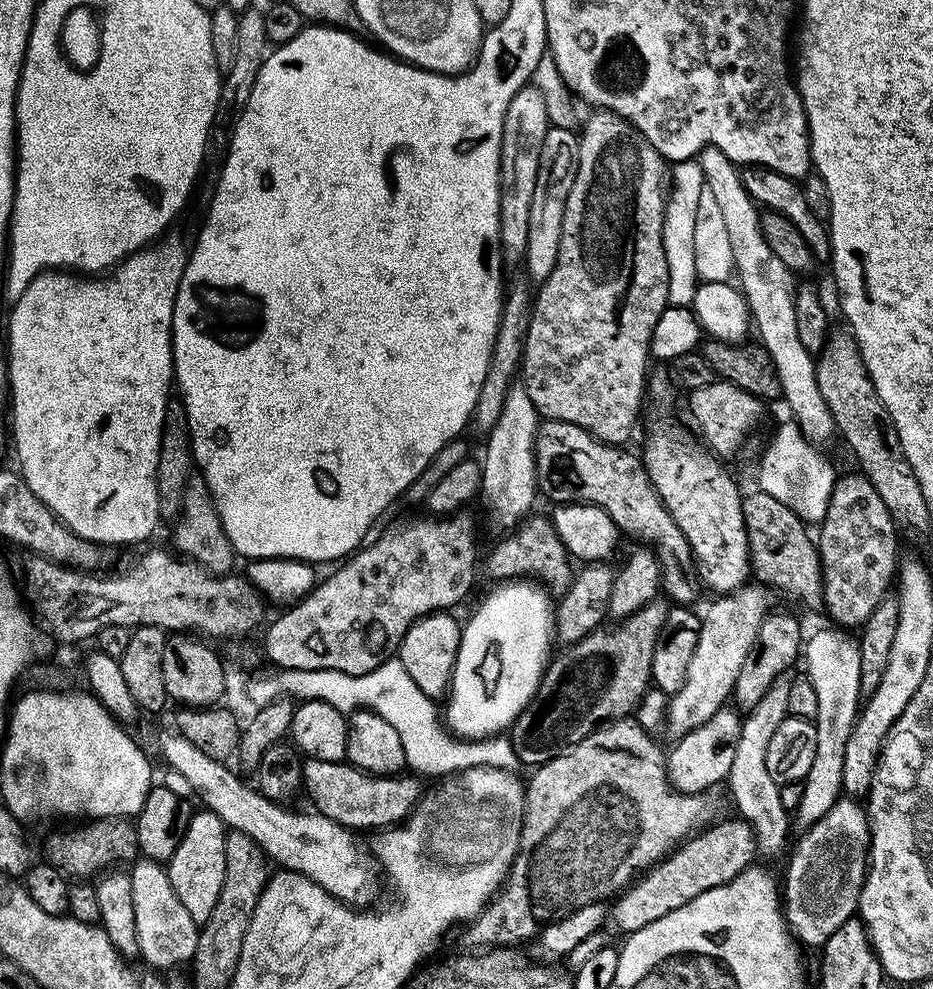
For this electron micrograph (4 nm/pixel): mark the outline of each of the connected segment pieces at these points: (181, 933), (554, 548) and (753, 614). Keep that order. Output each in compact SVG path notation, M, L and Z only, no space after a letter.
M147 858L137 859L130 868L130 894L134 896L139 959L153 964L156 970L172 968L175 964L187 965L196 955L200 928L194 918L190 918L186 906L178 902L178 894L174 894L174 886L170 886L165 865Z
M535 516L525 519L515 531L505 535L508 537L489 554L488 572L496 582L508 582L513 578L535 578L545 589L563 594L572 583L574 568L568 565L570 557L551 519L544 517L543 520L542 517Z
M752 587L738 588L734 592L713 599L716 601L709 606L708 613L703 613L698 634L698 650L694 650L694 658L690 660L690 670L686 672L686 682L682 686L682 690L678 690L678 694L671 697L666 709L666 728L668 724L668 732L672 738L685 736L690 730L702 726L702 722L706 722L714 713L719 712L729 703L732 687L738 678L738 670L742 670L742 662L746 662L746 654L750 654L750 650L754 646L754 638L762 626L764 617L770 612L767 596L769 593L763 587Z

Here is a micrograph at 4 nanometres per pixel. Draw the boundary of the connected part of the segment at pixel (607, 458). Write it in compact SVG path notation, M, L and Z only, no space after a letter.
M544 420L541 423L538 434L536 435L536 482L539 488L539 491L542 493L543 499L544 496L548 500L553 500L551 503L553 505L559 506L561 504L593 504L598 506L602 510L606 510L606 514L610 514L610 518L615 522L617 529L621 533L624 532L628 536L633 536L634 539L640 540L641 545L651 546L658 559L660 559L660 582L662 585L662 592L665 597L673 605L676 606L692 606L695 605L695 600L699 598L700 592L702 593L702 585L700 582L700 574L696 571L696 562L692 558L692 551L690 546L686 542L686 538L682 534L682 530L678 530L678 526L674 522L674 518L666 510L666 506L663 502L660 501L660 495L654 490L654 486L650 482L648 477L648 472L644 468L643 459L639 455L636 456L632 452L627 452L629 449L624 446L617 446L615 444L603 444L600 440L595 440L593 436L588 433L582 426L574 426L574 422L562 422L561 420Z

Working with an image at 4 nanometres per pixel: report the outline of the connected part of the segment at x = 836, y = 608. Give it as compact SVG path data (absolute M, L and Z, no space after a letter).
M844 473L831 492L826 518L819 525L816 538L823 570L823 607L835 625L859 628L874 609L887 597L898 570L898 538L896 524L885 502L863 473Z

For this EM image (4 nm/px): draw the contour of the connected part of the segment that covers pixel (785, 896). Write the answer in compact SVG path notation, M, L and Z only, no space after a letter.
M840 798L818 823L803 833L790 856L786 880L782 882L782 911L785 923L801 945L823 947L830 934L857 913L867 872L870 833L865 805L852 800L855 799Z

